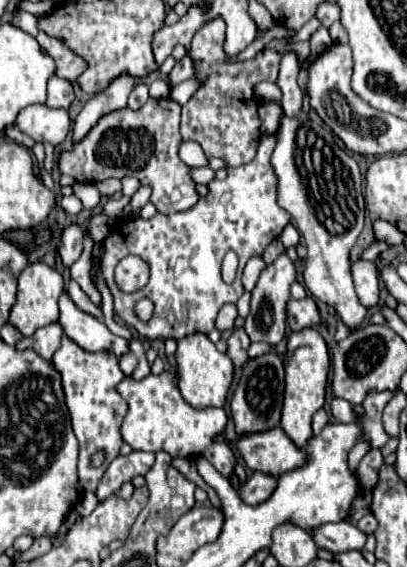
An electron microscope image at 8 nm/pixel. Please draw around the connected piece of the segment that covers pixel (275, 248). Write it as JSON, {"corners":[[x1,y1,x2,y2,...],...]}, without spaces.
{"corners":[[275,239,267,249,265,249,265,255,263,255,263,261,267,263,267,265,271,265,275,259,277,259,277,255,281,253,281,251,285,251,285,247]]}

